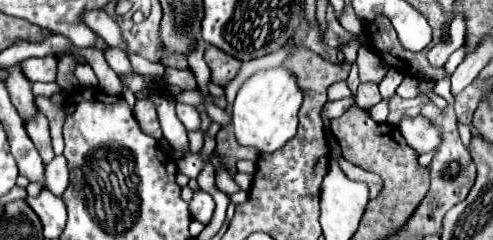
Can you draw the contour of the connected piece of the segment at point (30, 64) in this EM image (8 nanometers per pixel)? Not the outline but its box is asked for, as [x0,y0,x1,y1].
[19,56,57,83]

